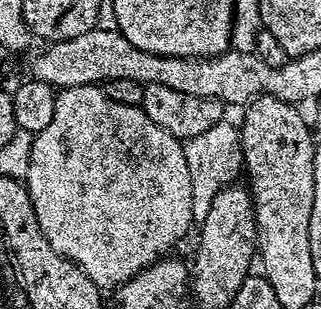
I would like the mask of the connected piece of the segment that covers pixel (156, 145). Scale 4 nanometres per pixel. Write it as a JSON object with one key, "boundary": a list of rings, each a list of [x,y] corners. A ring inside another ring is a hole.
{"boundary":[[[98,85],[59,90],[55,99],[57,108],[53,108],[53,120],[31,139],[29,172],[25,179],[27,191],[33,200],[33,212],[37,216],[37,224],[41,224],[41,232],[45,232],[45,240],[53,244],[55,251],[68,258],[70,262],[76,262],[81,272],[85,272],[85,276],[93,280],[93,284],[97,284],[100,288],[124,286],[133,276],[137,276],[145,268],[149,268],[154,262],[164,257],[170,251],[167,249],[177,245],[190,232],[191,222],[196,221],[193,180],[189,180],[189,164],[185,164],[183,142],[169,136],[165,128],[153,124],[153,120],[145,116],[142,108],[129,104],[117,104],[117,100],[109,100],[107,93]]]}

